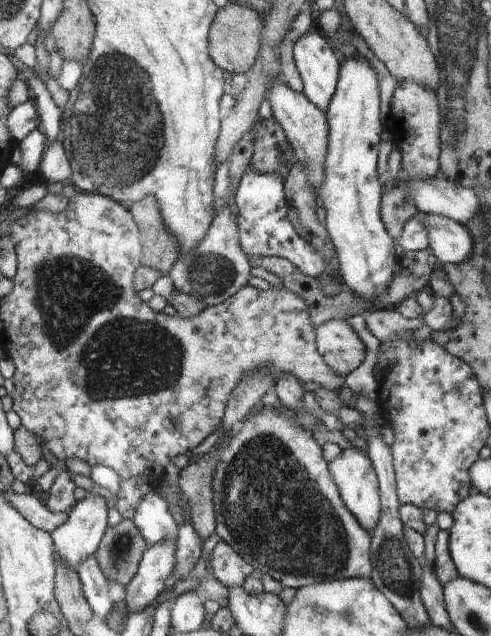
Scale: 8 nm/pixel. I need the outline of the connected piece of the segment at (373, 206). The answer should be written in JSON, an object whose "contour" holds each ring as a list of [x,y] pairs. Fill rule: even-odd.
{"contour":[[[341,56],[336,91],[329,103],[326,118],[329,124],[329,142],[327,143],[327,158],[325,158],[325,174],[323,174],[325,178],[319,188],[319,205],[325,208],[325,226],[335,246],[346,288],[365,300],[371,300],[389,288],[399,260],[395,255],[394,239],[389,236],[381,220],[384,187],[379,183],[377,156],[384,125],[380,120],[380,90],[376,72],[367,58]]]}

